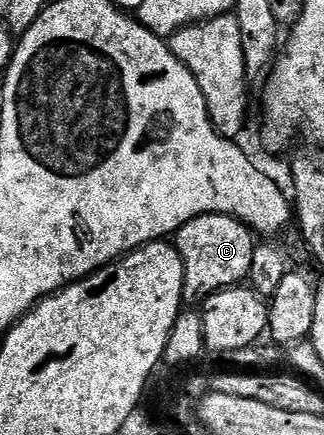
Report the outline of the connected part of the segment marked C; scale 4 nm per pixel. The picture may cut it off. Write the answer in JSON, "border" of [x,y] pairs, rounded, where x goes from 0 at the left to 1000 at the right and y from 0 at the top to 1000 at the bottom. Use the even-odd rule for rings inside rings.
{"border":[[[657,487],[574,510],[574,520],[540,533],[537,559],[562,593],[568,685],[593,703],[627,701],[636,683],[762,646],[793,563],[775,524],[719,497],[676,497]]]}

